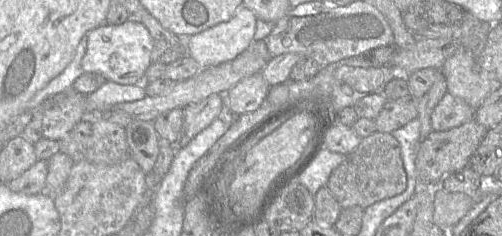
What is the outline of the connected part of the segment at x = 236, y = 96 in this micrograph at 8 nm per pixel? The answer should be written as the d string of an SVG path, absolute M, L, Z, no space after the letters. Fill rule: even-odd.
M261 72L243 78L227 91L229 106L238 114L252 112L261 105L269 88Z

